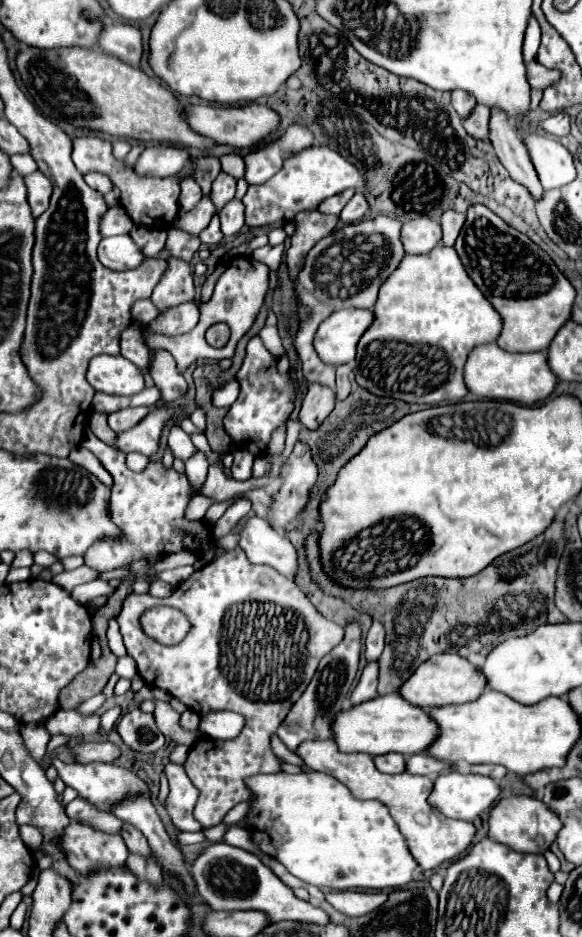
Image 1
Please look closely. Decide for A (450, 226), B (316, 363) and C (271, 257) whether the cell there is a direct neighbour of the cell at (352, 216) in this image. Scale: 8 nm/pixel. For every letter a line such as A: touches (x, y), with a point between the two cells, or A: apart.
A: apart
B: touches (354, 222)
C: apart

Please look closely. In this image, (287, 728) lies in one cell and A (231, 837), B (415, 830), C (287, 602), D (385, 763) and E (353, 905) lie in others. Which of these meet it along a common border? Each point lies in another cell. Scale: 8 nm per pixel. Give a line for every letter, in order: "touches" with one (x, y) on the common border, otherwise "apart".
A: apart
B: touches (312, 740)
C: touches (310, 680)
D: apart
E: apart

